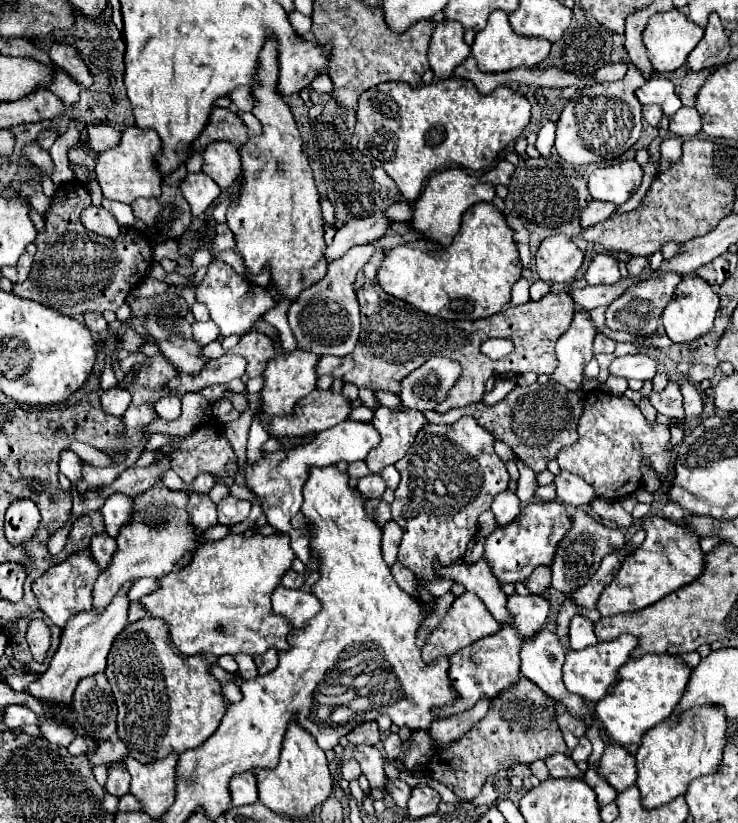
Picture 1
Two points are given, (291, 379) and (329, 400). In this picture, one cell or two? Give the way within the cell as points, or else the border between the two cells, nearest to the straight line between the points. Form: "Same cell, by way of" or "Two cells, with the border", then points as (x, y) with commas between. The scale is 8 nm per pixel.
Two cells, with the border (259, 413), (262, 413), (269, 420), (273, 417), (291, 416), (294, 406), (304, 396), (308, 396), (308, 394), (317, 390)

